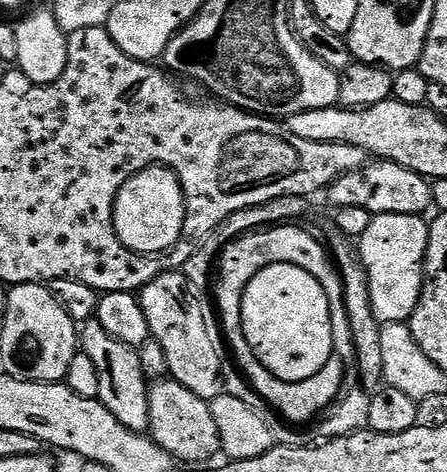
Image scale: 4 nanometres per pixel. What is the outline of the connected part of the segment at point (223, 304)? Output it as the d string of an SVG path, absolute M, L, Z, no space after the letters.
M256 232L229 242L221 251L217 263L217 271L221 276L216 276L215 287L217 283L217 299L215 295L215 311L218 316L224 317L229 315L230 331L227 339L228 346L231 348L231 355L237 358L236 366L239 368L241 375L248 380L249 385L256 391L258 397L265 400L277 413L280 418L288 421L293 425L309 425L318 417L324 416L329 408L337 402L342 394L343 386L341 382L345 379L345 367L340 363L341 359L345 363L352 364L356 360L356 351L354 341L351 339L350 322L347 321L347 315L331 315L332 325L332 343L336 357L327 361L315 377L307 377L307 381L298 383L282 383L274 377L264 365L255 357L251 345L247 345L247 337L241 333L241 302L243 293L247 285L255 277L255 273L261 272L261 237Z

